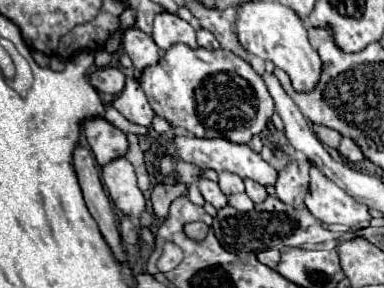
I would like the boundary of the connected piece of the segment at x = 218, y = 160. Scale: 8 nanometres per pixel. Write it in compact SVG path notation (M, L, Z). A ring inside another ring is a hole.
M175 137L175 147L177 147L177 153L183 161L187 163L195 163L197 167L201 169L215 169L217 173L221 171L231 171L231 173L237 173L239 177L243 179L253 179L261 185L273 185L277 181L277 169L273 165L269 165L259 153L255 153L249 145L245 143L231 143L227 139L199 139L199 137Z

